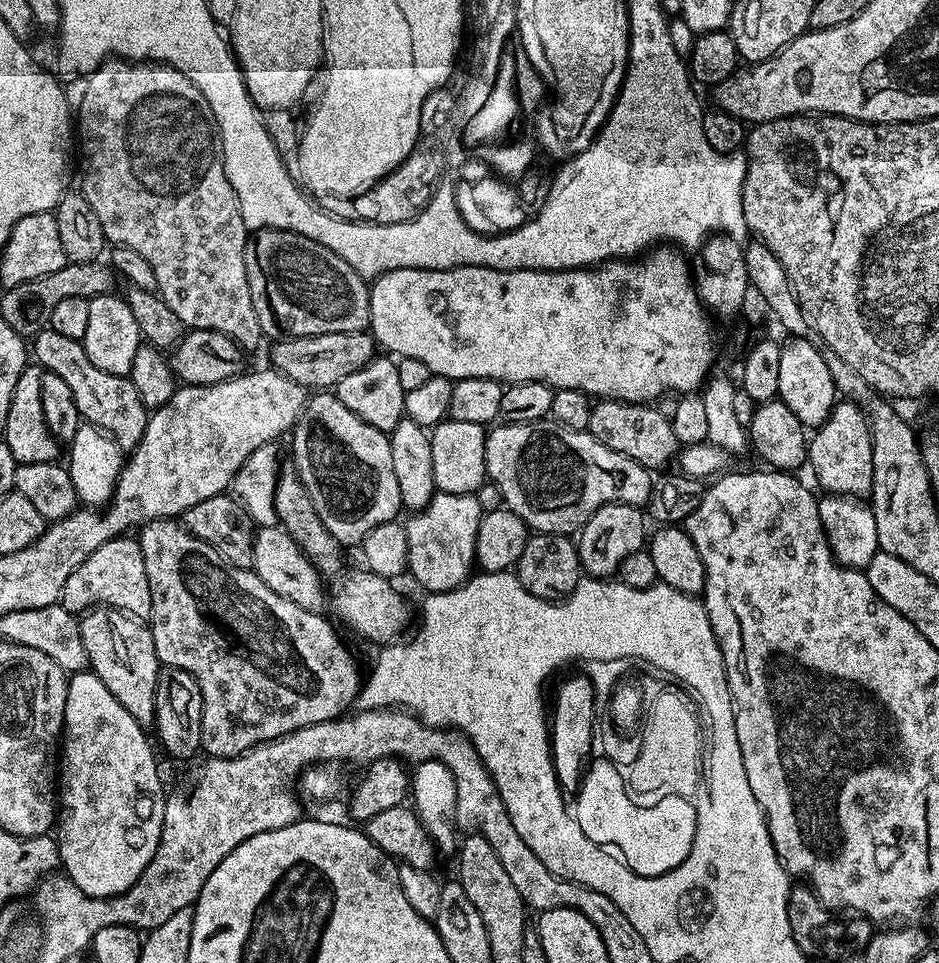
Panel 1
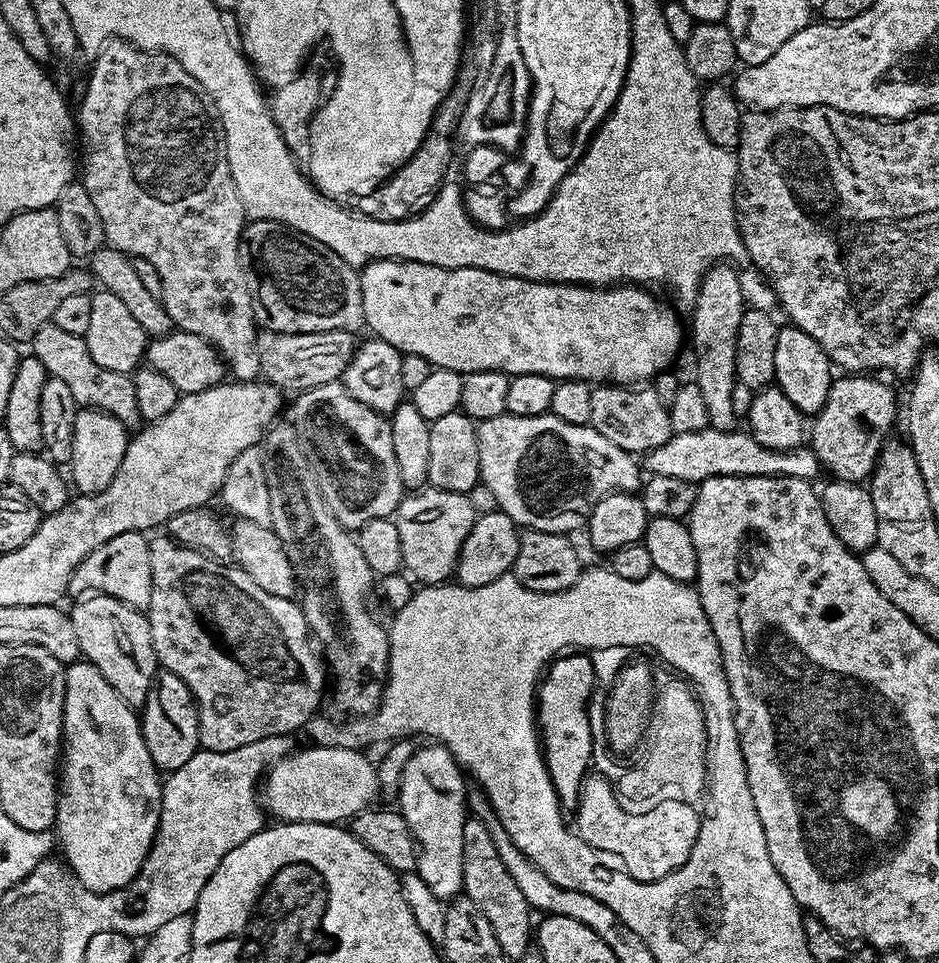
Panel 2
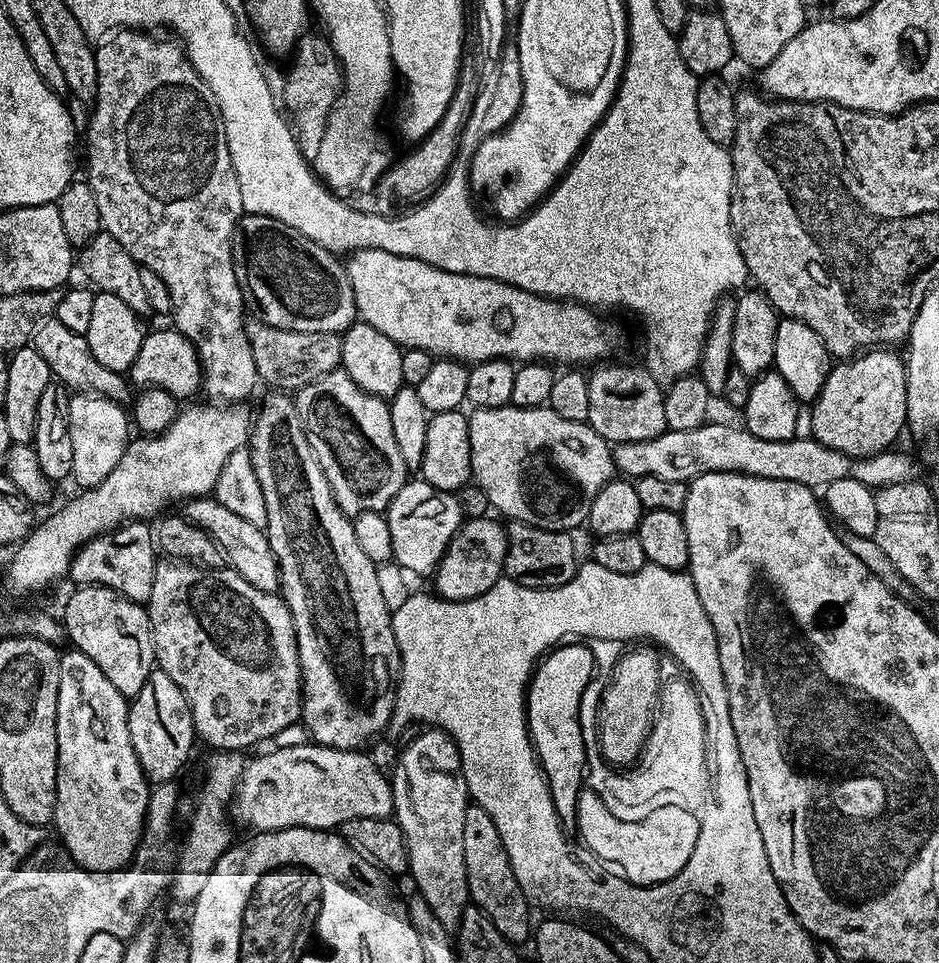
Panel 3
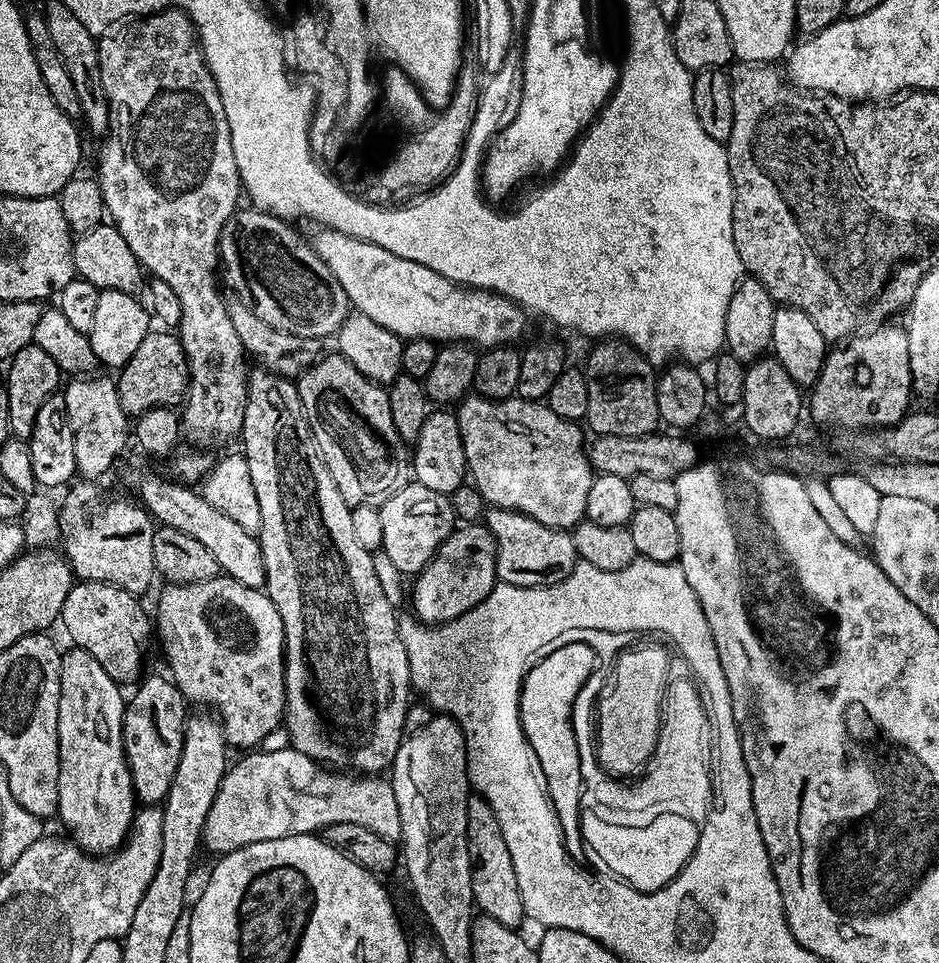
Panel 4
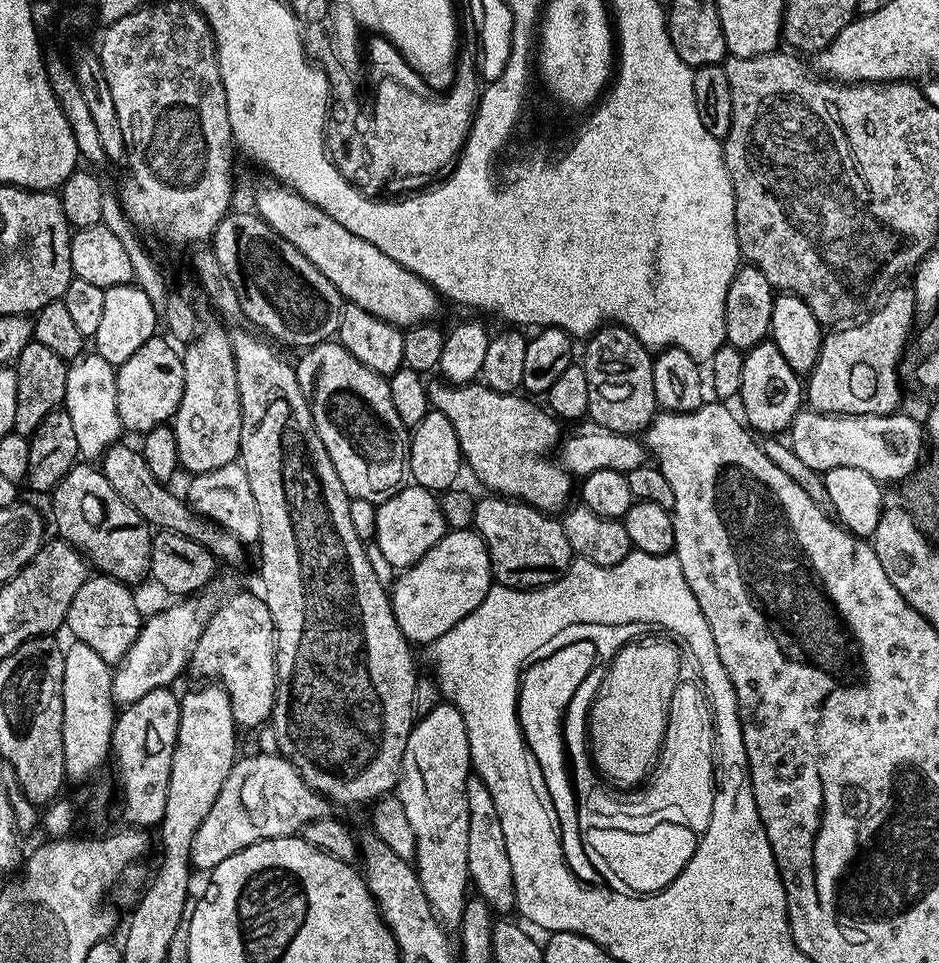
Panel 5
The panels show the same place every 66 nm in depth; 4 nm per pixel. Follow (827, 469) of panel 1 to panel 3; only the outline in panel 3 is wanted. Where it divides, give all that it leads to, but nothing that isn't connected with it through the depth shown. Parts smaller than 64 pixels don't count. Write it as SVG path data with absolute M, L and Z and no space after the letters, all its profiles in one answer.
M881 346L875 350L864 350L859 354L841 359L833 363L828 371L826 382L818 394L818 398L811 401L812 430L810 436L830 450L840 451L844 455L869 457L880 452L889 451L892 444L906 428L906 376L905 361L901 353Z

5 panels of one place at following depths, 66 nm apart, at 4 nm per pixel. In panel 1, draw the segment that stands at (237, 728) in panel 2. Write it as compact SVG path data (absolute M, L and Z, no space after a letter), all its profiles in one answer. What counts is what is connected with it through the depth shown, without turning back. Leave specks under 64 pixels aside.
M179 519L152 520L139 529L138 539L140 553L144 555L146 562L146 578L150 582L150 602L152 603L150 627L154 638L154 650L163 667L186 670L186 674L190 674L194 682L198 682L198 690L202 690L200 746L209 757L237 756L254 746L282 738L299 728L309 728L327 720L341 719L355 705L356 697L359 696L362 687L360 664L352 657L351 650L340 641L339 634L332 629L331 619L323 620L320 612L311 612L274 594L274 590L270 590L270 586L266 586L266 582L262 582L262 578L258 578L255 572L247 568L239 568L231 564L229 560L224 560L222 554L214 550L214 546L202 542L202 538L187 532Z

